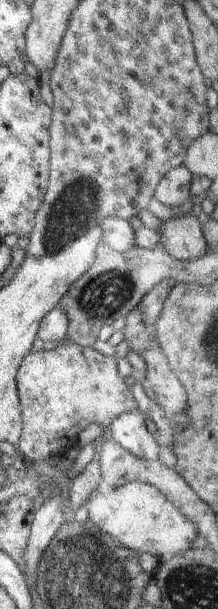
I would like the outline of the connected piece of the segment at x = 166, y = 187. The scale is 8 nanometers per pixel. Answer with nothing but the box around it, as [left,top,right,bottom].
[154,164,193,207]

